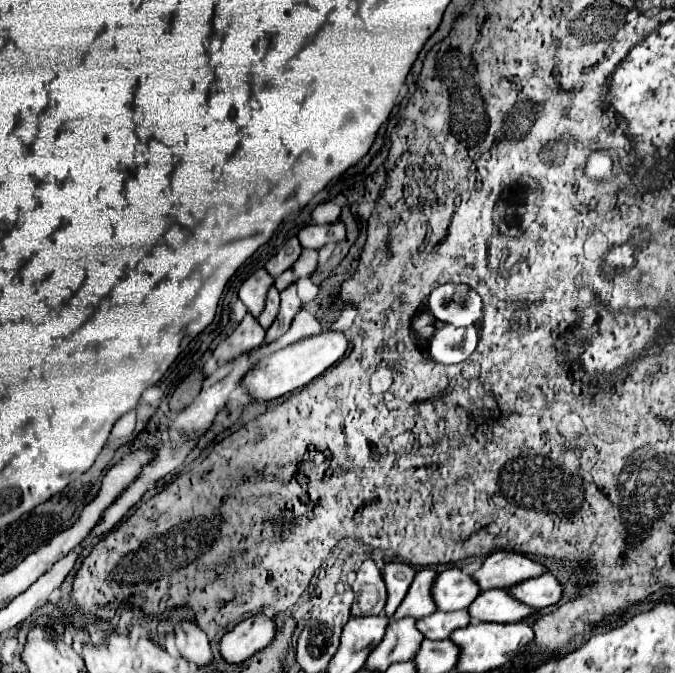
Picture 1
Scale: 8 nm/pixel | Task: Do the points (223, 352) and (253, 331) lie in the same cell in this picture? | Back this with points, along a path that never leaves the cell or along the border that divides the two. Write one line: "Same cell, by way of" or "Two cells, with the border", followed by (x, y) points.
Same cell, by way of (241, 346)

